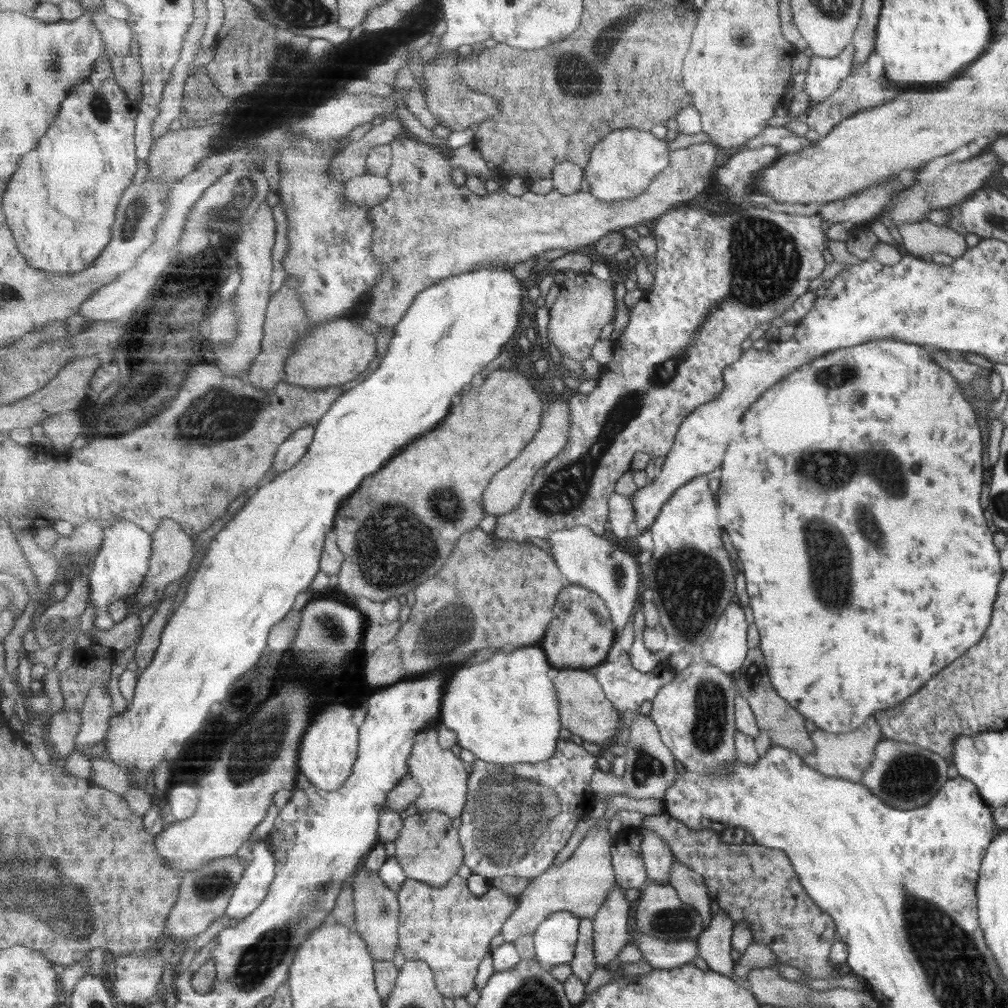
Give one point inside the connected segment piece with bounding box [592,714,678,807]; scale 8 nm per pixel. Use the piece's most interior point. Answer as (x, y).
(651, 769)

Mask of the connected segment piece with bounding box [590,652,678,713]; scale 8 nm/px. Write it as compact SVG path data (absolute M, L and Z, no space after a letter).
M624 652L624 654L618 658L615 662L609 660L605 661L599 666L595 666L590 670L600 680L600 683L604 686L606 695L611 700L611 704L617 710L622 712L638 712L639 708L645 704L645 702L655 701L655 697L658 692L666 685L671 684L678 672L673 669L673 666L669 665L668 660L659 664L651 672L641 672L633 666L630 653Z

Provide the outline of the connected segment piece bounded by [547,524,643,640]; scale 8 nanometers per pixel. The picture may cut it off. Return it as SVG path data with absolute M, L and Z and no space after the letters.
M582 524L575 528L552 530L547 535L550 536L547 543L555 555L553 560L567 580L596 592L610 608L613 620L616 622L616 640L619 640L629 618L633 616L635 599L638 603L642 599L639 596L639 588L641 588L643 579L639 572L640 564L636 553L619 544L615 539L597 536L588 526Z

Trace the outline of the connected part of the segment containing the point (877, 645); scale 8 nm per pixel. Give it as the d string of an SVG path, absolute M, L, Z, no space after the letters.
M872 340L865 344L858 344L849 348L837 348L807 364L791 371L779 382L772 384L759 398L753 408L749 408L749 416L745 416L745 424L741 424L737 436L729 441L729 456L725 456L725 464L721 464L721 478L717 490L717 526L725 530L731 540L739 562L743 564L745 588L749 596L749 608L752 610L753 624L756 626L759 644L766 673L769 676L770 686L785 700L789 707L795 709L804 720L813 722L816 728L833 734L847 733L855 730L866 718L873 716L878 710L889 709L905 698L911 696L924 682L939 672L944 666L961 656L969 647L972 647L981 638L983 631L988 627L992 604L996 597L996 590L1002 570L999 563L999 553L991 542L991 532L985 526L981 506L979 506L979 488L981 488L981 430L975 420L975 412L971 404L963 400L962 387L946 370L939 368L930 357L930 349L921 344L907 344L900 340Z

